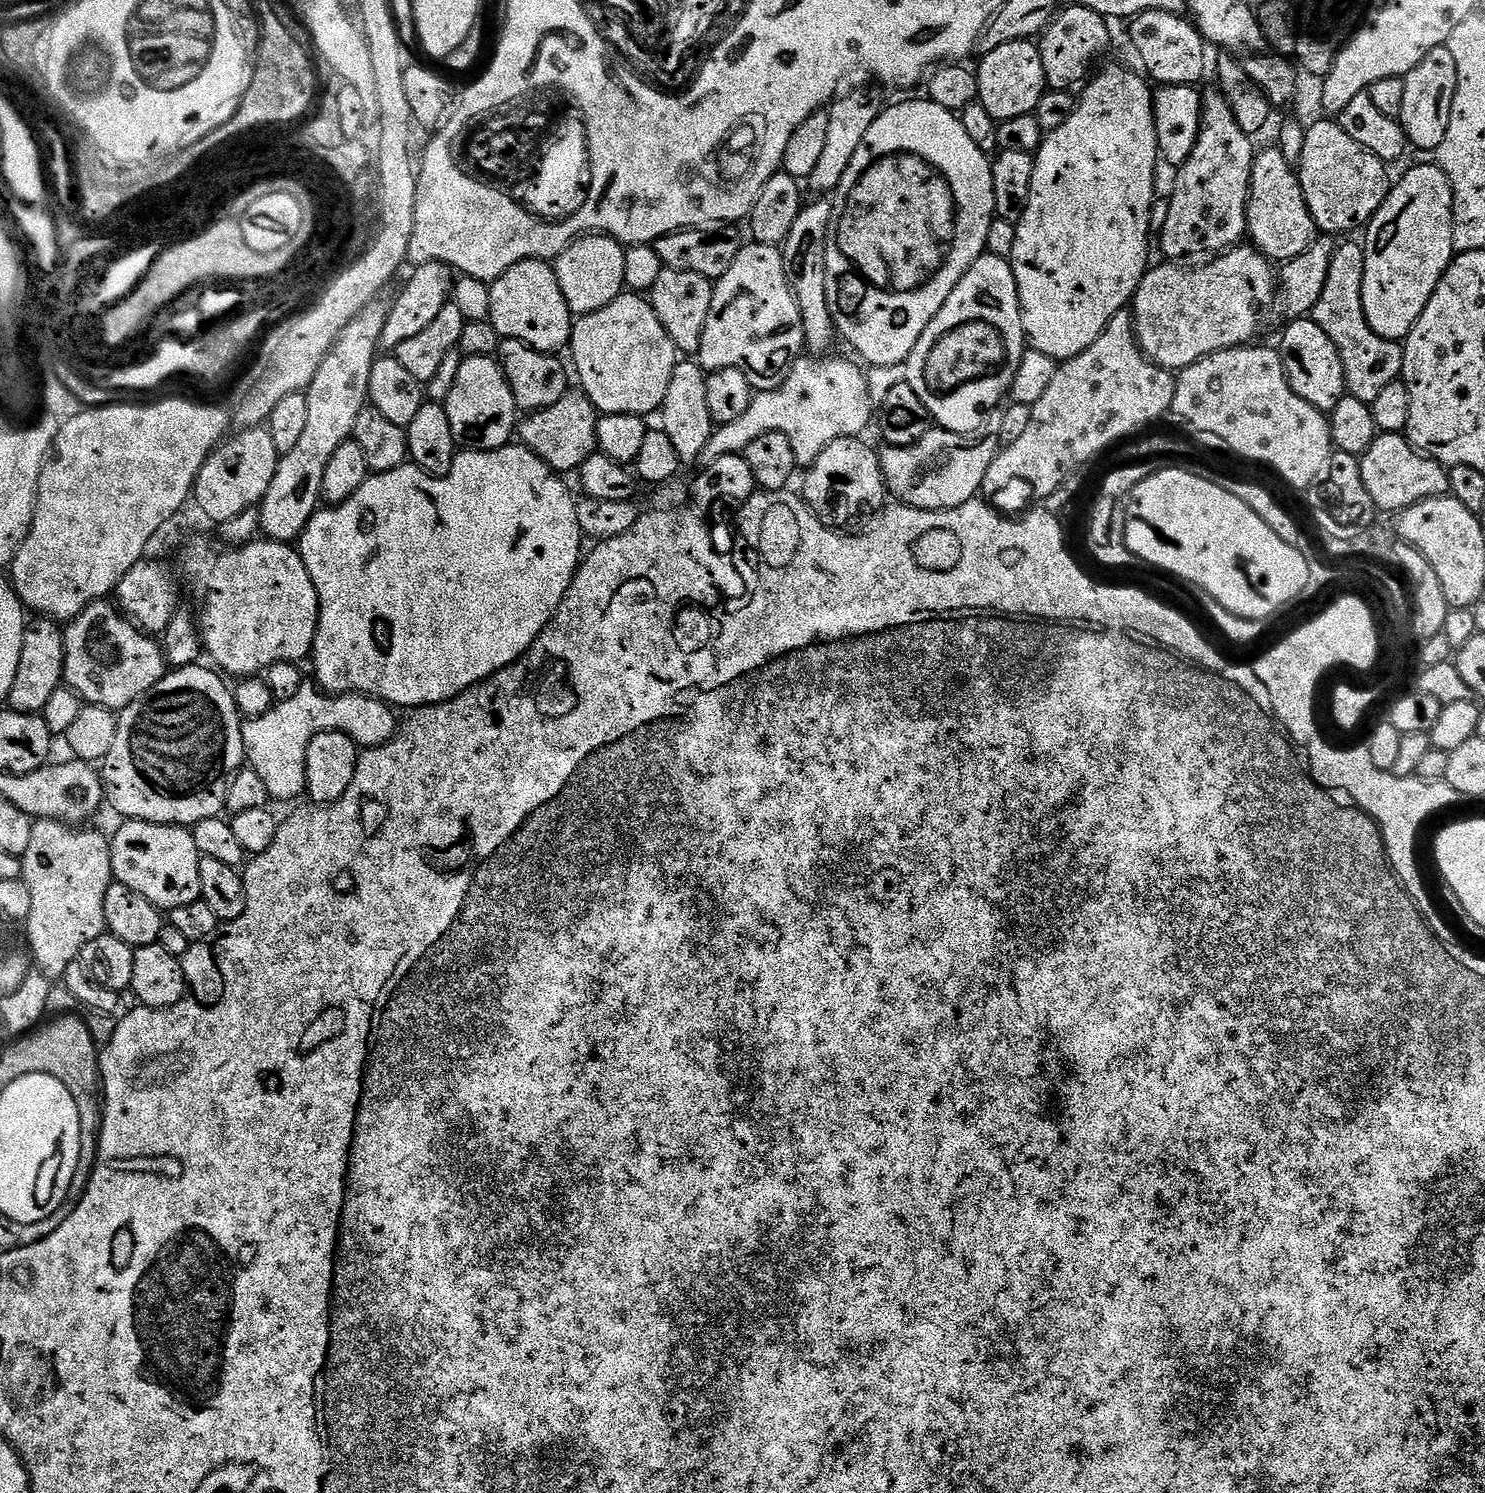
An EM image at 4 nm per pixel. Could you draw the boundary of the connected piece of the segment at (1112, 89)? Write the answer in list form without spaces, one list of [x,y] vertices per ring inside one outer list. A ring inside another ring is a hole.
[[[1105,63],[1083,85],[1082,91],[1084,93],[1078,96],[1078,103],[1073,107],[1070,115],[1066,116],[1057,128],[1051,129],[1045,135],[1043,142],[1040,143],[1040,149],[1034,154],[1036,165],[1034,166],[1034,178],[1030,182],[1030,198],[1020,223],[1016,225],[1014,250],[1010,257],[1012,273],[1020,291],[1020,313],[1027,343],[1034,350],[1042,350],[1042,354],[1050,354],[1050,358],[1054,358],[1057,362],[1073,360],[1075,356],[1082,354],[1082,350],[1090,350],[1090,346],[1094,346],[1094,342],[1098,342],[1098,338],[1102,334],[1102,330],[1106,330],[1110,318],[1114,318],[1114,314],[1125,311],[1131,305],[1132,298],[1135,296],[1145,272],[1150,267],[1148,232],[1153,231],[1152,205],[1158,199],[1156,164],[1158,165],[1160,160],[1158,134],[1152,109],[1154,88],[1139,71],[1137,71],[1138,73],[1131,72],[1130,69],[1123,68],[1120,64],[1107,64]]]

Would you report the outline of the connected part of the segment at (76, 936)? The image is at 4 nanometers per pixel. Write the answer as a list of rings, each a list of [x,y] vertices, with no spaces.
[[[36,820],[30,834],[30,846],[22,857],[22,879],[30,886],[30,914],[26,921],[26,947],[36,961],[36,967],[49,981],[56,982],[68,972],[68,967],[79,961],[84,947],[94,938],[105,935],[106,890],[114,882],[110,840],[100,832],[91,832],[88,826],[64,824],[61,820]]]

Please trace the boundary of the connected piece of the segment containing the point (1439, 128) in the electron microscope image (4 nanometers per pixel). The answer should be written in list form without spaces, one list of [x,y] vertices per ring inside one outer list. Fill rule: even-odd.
[[[1447,46],[1430,50],[1414,70],[1410,70],[1403,77],[1406,91],[1402,97],[1402,110],[1398,117],[1400,125],[1404,128],[1404,134],[1408,138],[1409,145],[1415,148],[1428,148],[1434,150],[1442,146],[1442,138],[1446,138],[1446,126],[1450,126],[1450,106],[1454,106],[1454,90],[1458,86],[1458,66],[1454,66],[1454,57],[1451,56]]]

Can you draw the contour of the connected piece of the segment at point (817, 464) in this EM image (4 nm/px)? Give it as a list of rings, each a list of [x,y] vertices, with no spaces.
[[[847,436],[838,438],[818,454],[818,458],[807,469],[802,499],[826,527],[833,530],[856,530],[860,520],[883,513],[890,493],[884,482],[884,471],[880,465],[880,452],[863,439]]]

